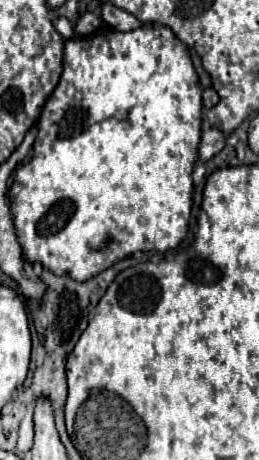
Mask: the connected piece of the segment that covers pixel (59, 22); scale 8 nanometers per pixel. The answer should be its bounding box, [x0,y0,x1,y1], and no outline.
[54,16,74,40]

